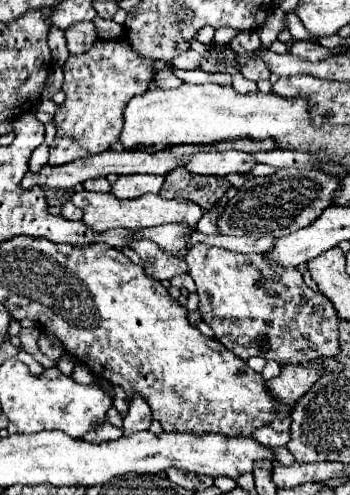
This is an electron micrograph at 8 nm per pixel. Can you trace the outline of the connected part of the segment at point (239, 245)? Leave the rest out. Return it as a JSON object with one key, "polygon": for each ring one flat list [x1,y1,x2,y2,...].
{"polygon":[[193,232,193,236,189,236,189,248,193,244,209,244,209,246,223,246,223,248,229,248,229,250,235,250,235,252,243,252,243,254,249,254,249,252,267,252,269,248,273,248,273,238,269,236,263,236,263,238,233,238,233,236,205,236,201,232]]}

